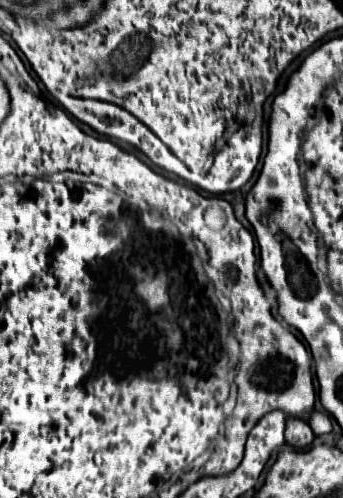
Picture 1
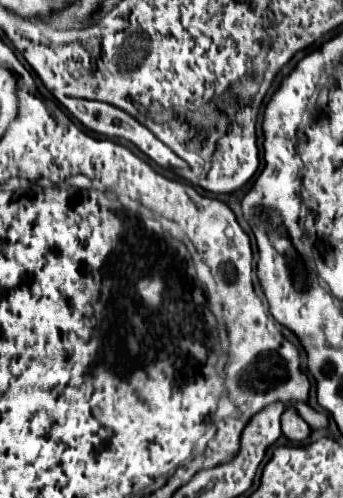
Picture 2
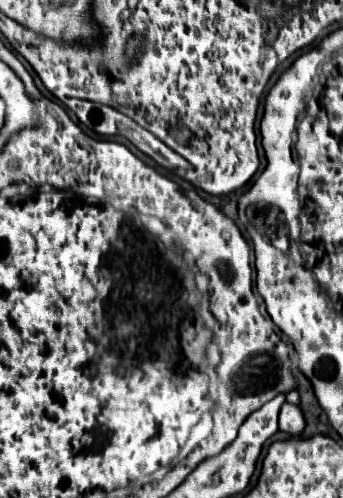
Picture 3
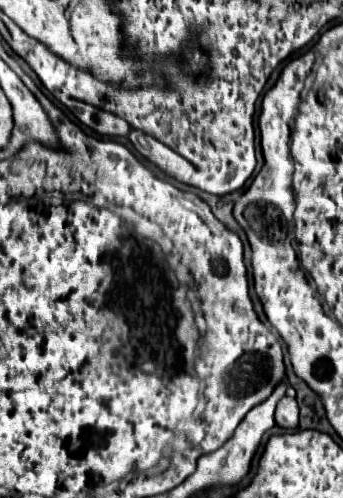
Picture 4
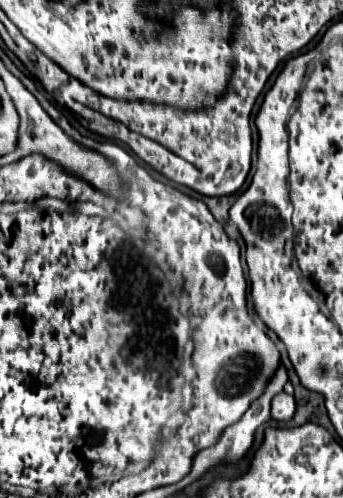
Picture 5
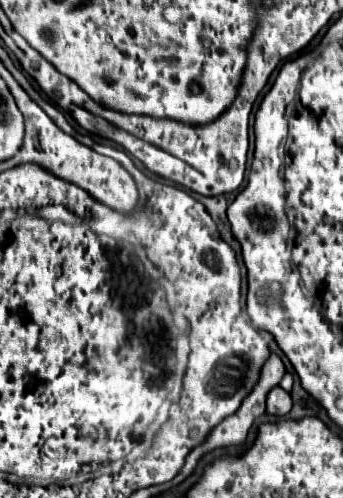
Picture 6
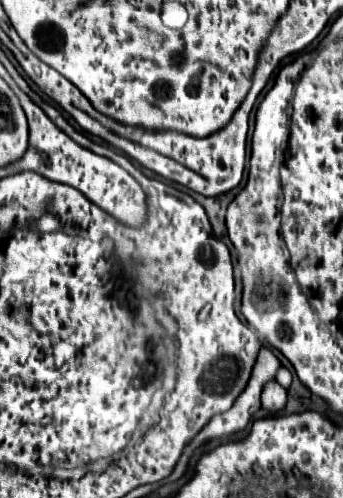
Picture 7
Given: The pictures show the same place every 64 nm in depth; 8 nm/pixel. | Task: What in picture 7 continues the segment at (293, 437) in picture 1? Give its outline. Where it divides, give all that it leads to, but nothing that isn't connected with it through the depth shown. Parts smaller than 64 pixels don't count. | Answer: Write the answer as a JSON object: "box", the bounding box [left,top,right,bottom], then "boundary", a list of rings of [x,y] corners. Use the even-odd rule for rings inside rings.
{"box":[262,380,286,412],"boundary":[[[270,380],[262,388],[262,406],[270,412],[282,410],[286,404],[286,388],[282,388],[276,380]]]}

